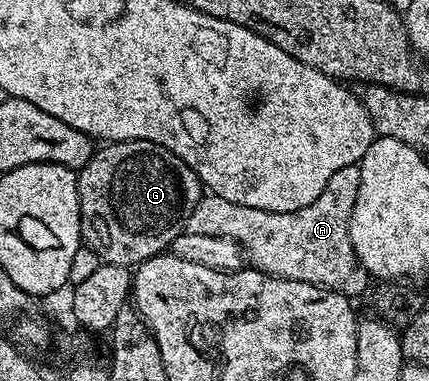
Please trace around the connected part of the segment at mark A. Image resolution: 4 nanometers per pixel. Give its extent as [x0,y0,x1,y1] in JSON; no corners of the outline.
[184,166,371,300]

